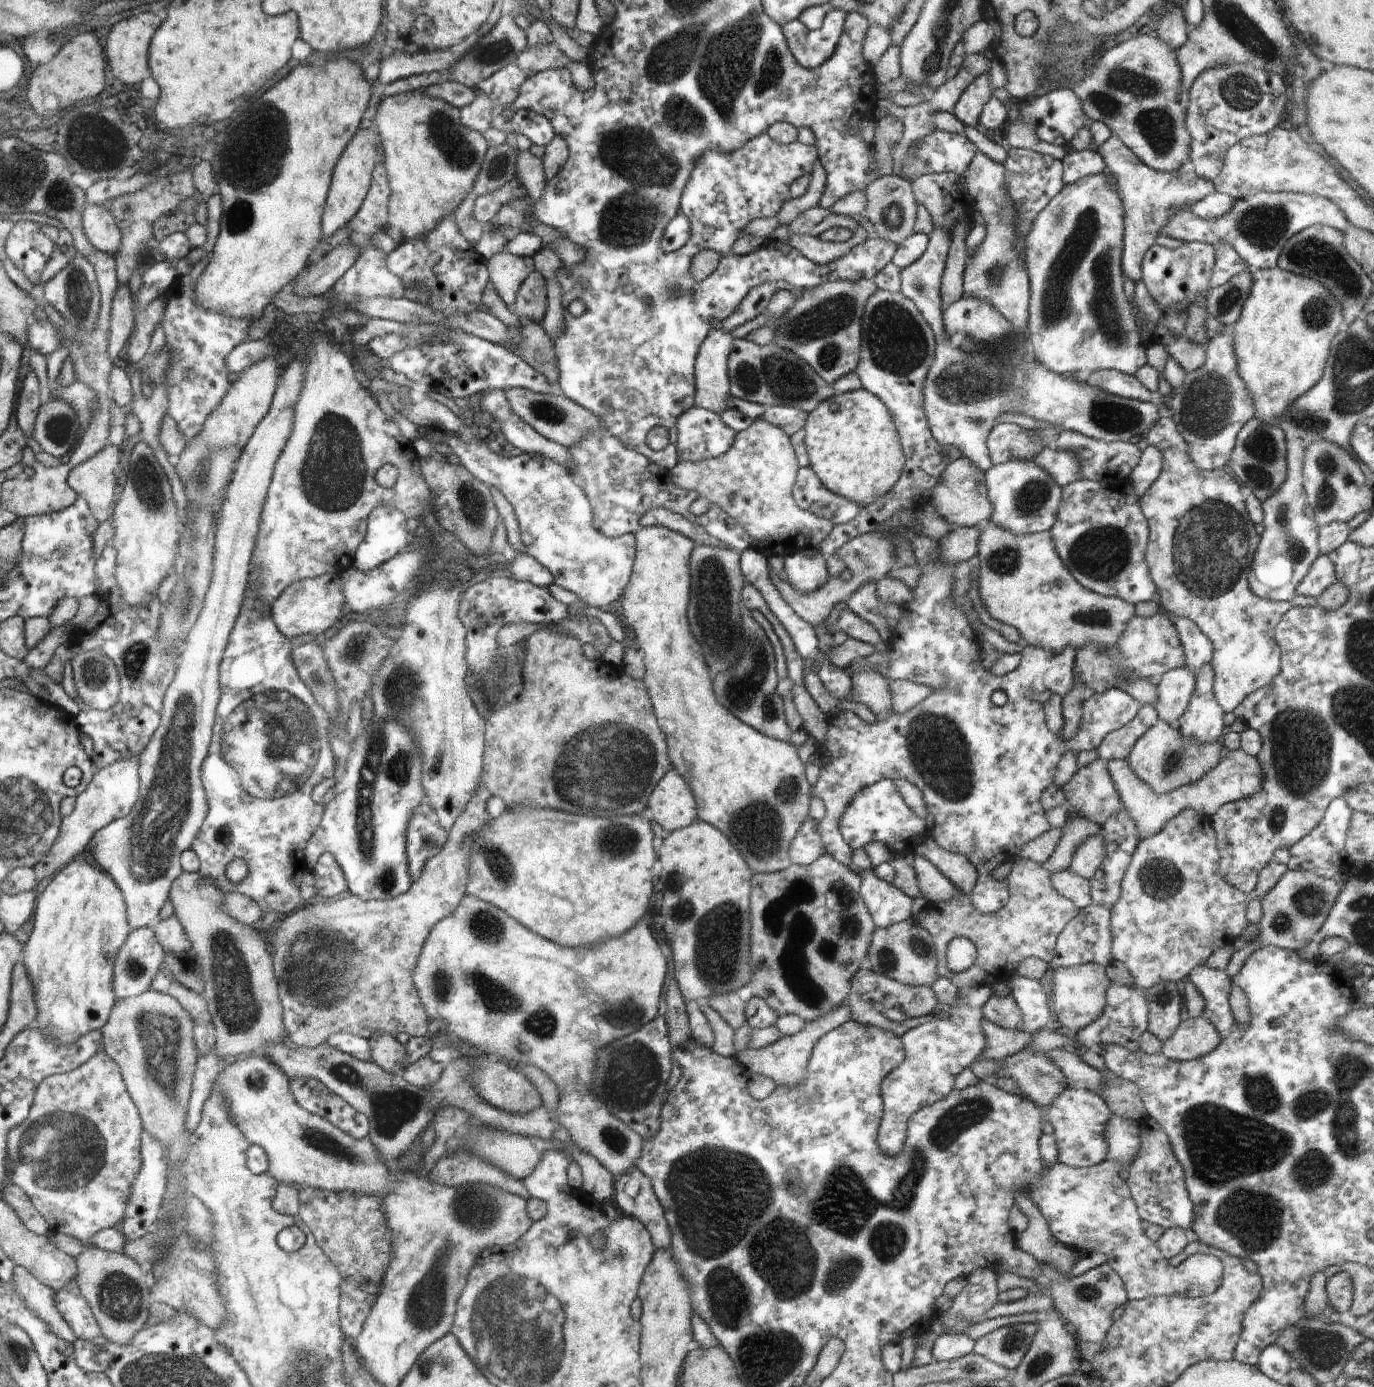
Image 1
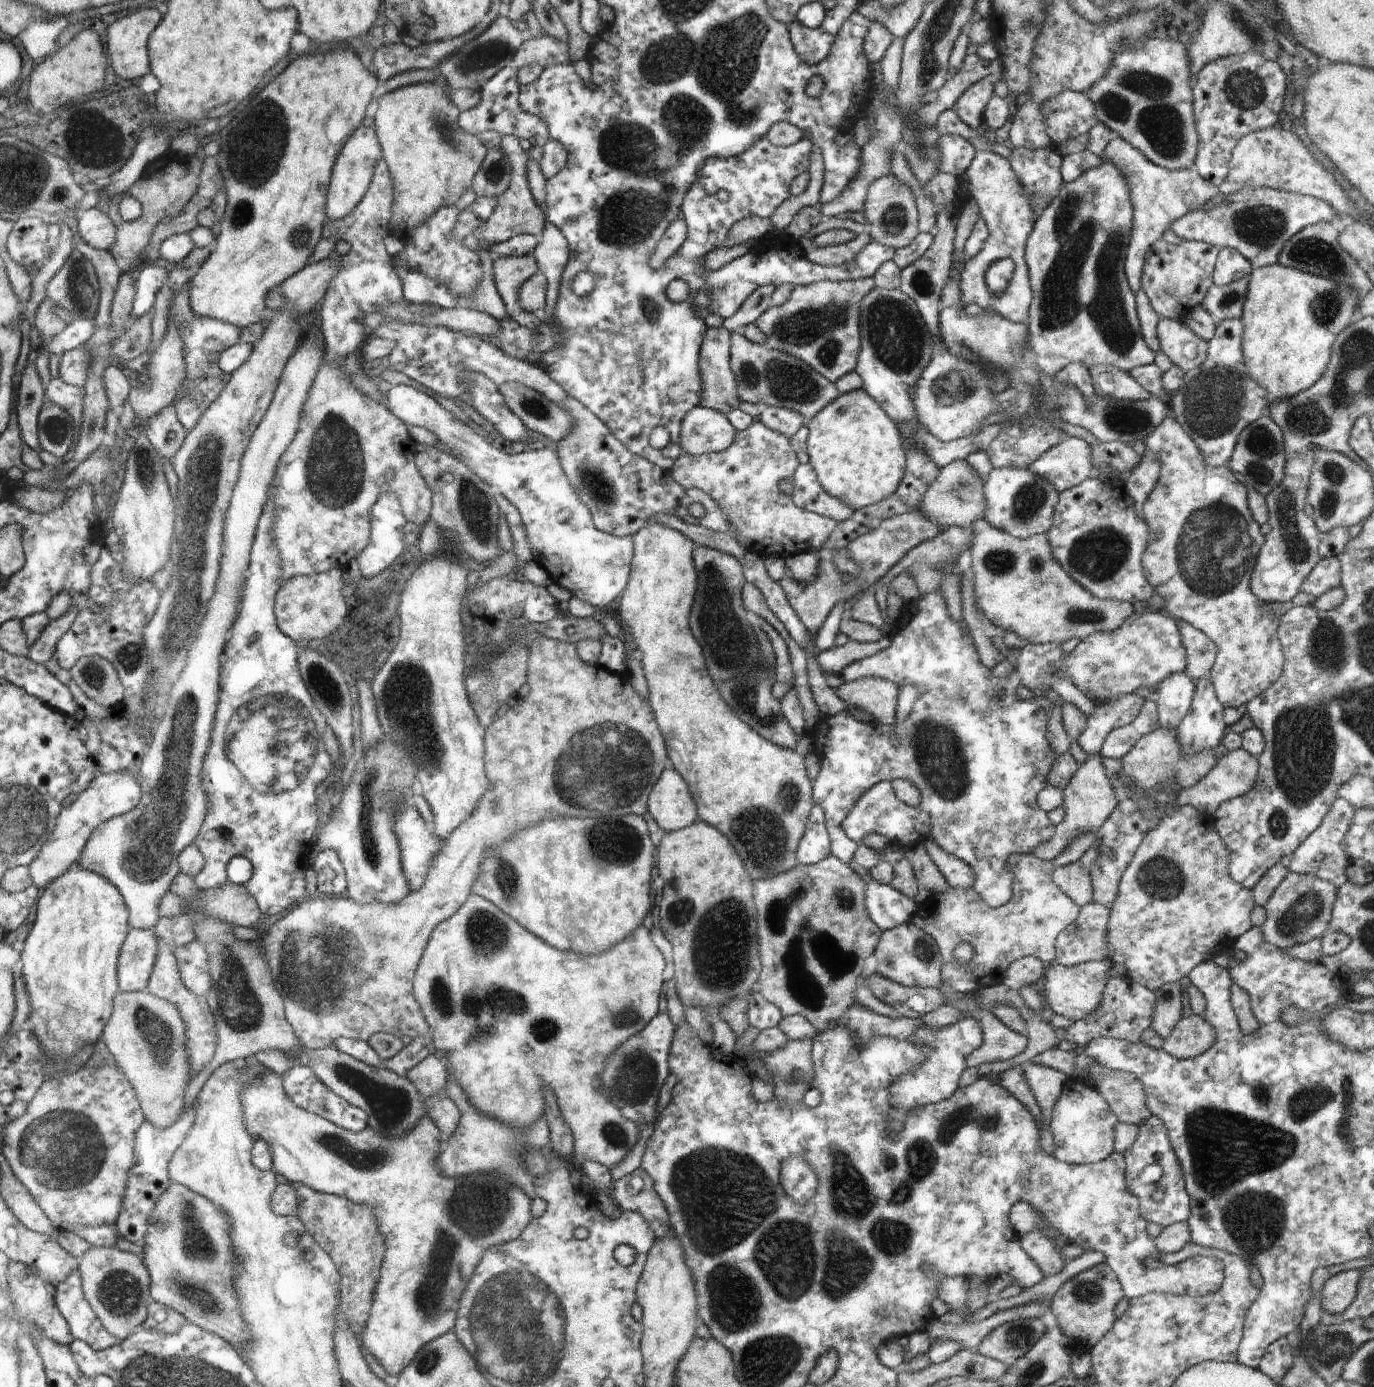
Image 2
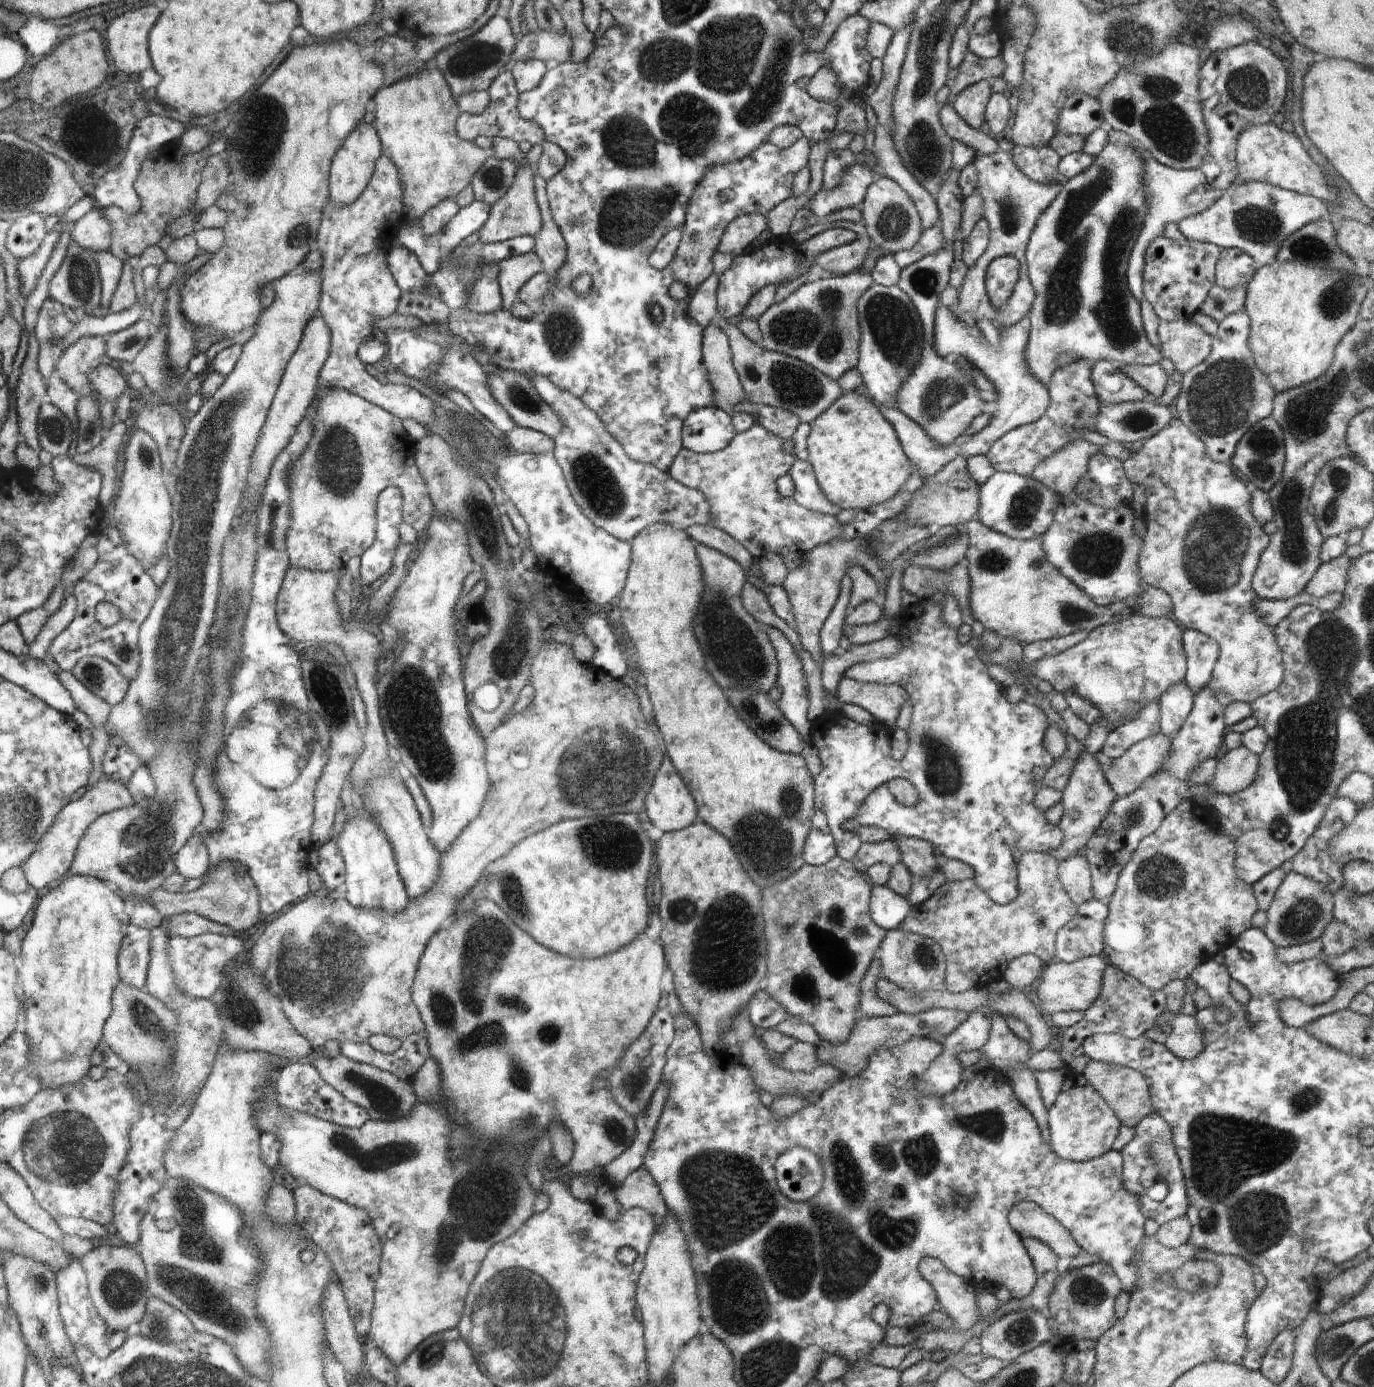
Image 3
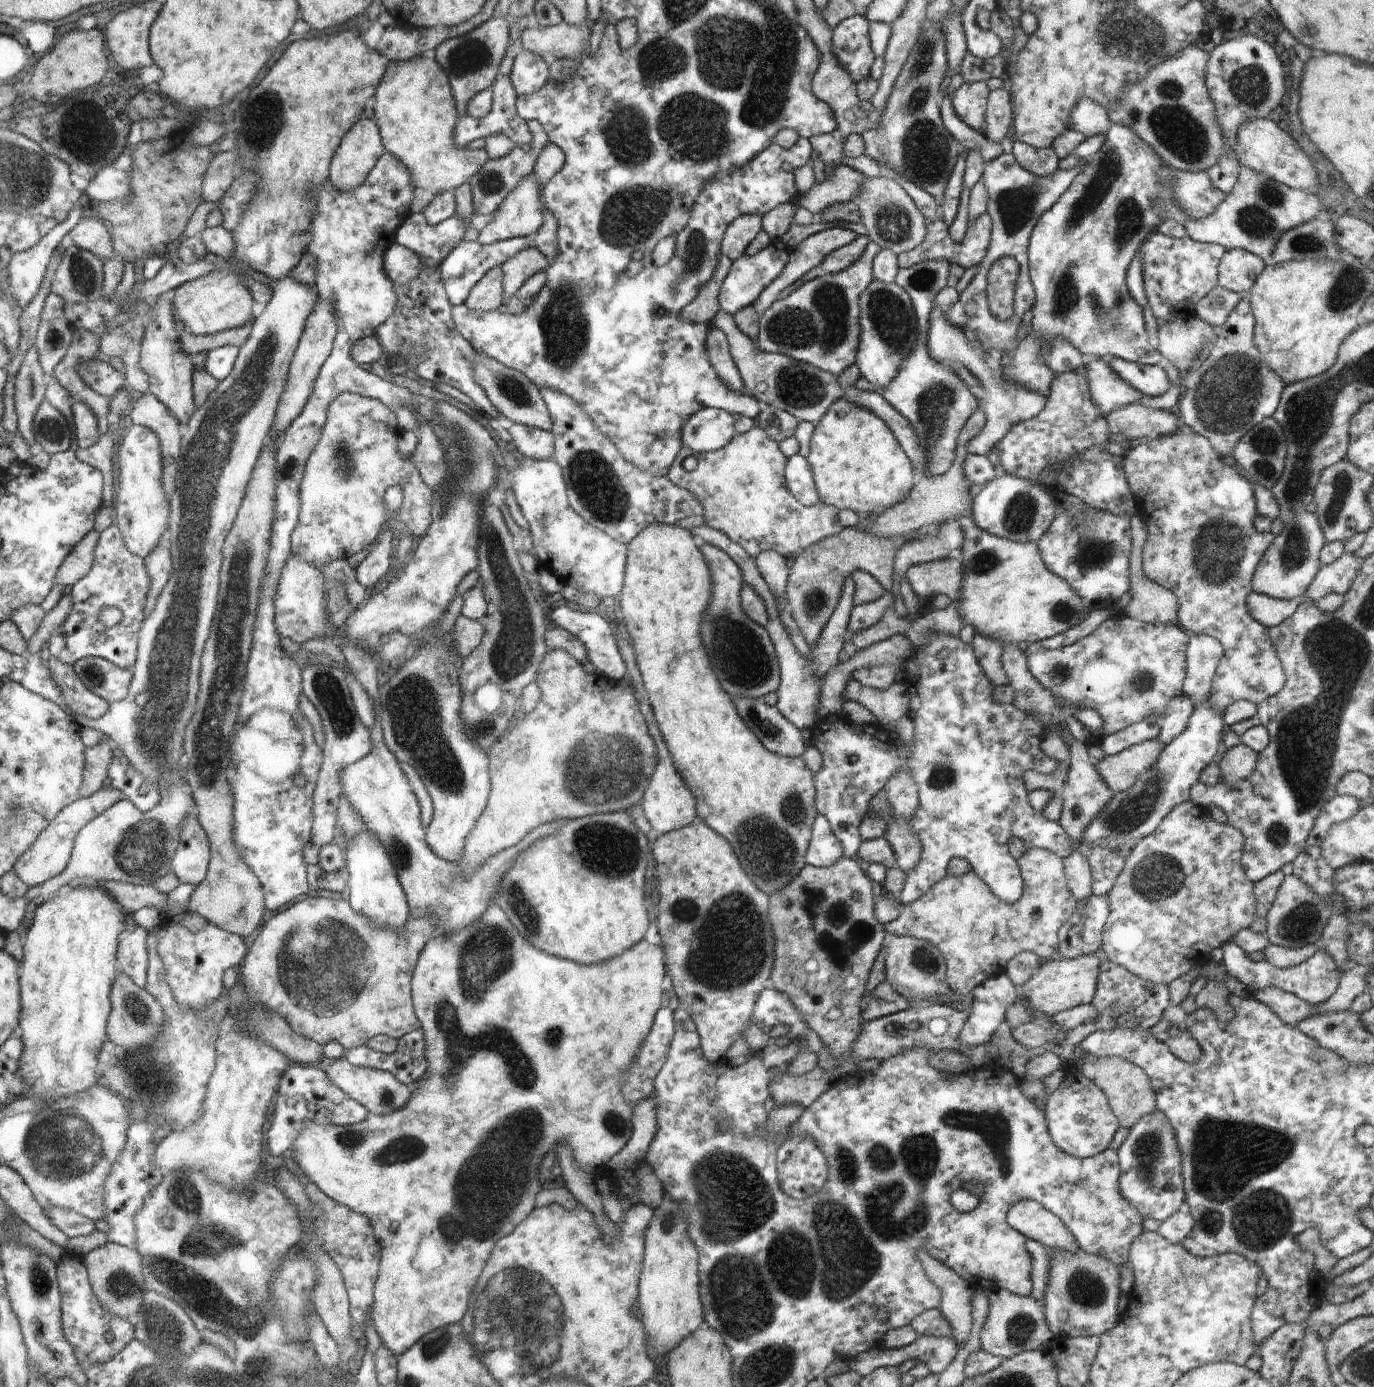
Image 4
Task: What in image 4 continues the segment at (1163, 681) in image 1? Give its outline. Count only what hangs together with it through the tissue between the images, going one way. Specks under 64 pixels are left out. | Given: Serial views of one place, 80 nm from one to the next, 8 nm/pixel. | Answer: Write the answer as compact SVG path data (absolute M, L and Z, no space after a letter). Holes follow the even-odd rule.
M1184 694L1168 701L1165 713L1160 716L1160 732L1156 739L1167 745L1186 730L1189 716L1194 710L1191 700Z

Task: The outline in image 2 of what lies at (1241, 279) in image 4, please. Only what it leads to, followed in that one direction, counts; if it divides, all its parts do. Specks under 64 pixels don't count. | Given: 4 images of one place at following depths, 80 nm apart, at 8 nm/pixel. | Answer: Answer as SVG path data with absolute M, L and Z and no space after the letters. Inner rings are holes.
M1222 247L1213 270L1213 284L1221 287L1241 278L1248 278L1252 269L1251 262L1243 254L1233 248Z

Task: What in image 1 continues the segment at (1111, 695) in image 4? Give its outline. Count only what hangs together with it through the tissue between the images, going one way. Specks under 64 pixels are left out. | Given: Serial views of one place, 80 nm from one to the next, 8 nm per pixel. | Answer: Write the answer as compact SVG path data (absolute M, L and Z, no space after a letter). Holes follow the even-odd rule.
M1159 610L1146 618L1135 614L1112 646L1100 643L1081 646L1075 652L1074 664L1074 679L1078 678L1092 693L1102 694L1116 688L1119 678L1126 680L1130 675L1157 683L1165 672L1185 666L1185 654L1173 618Z

